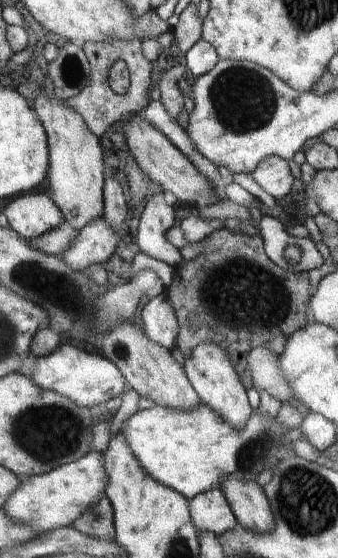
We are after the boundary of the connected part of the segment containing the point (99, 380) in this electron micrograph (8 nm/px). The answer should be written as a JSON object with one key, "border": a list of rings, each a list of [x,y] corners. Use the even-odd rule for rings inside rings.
{"border":[[[69,344],[58,347],[50,355],[37,358],[37,367],[29,377],[36,385],[42,386],[42,389],[61,393],[76,405],[85,408],[120,397],[128,388],[122,372],[106,357],[86,352]]]}

